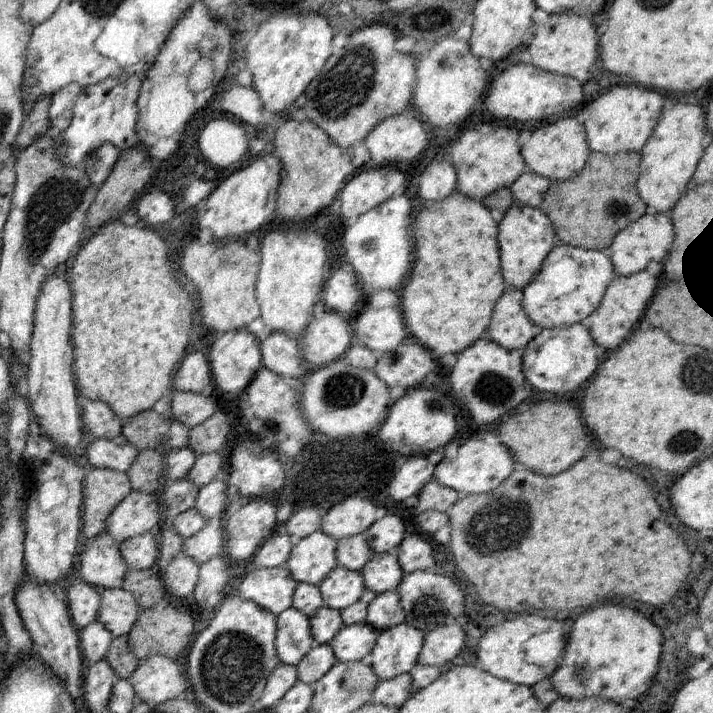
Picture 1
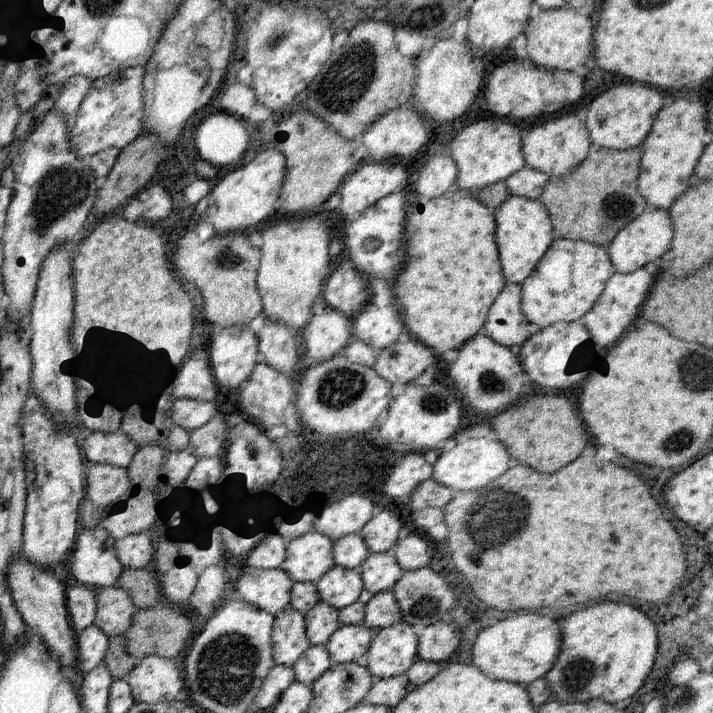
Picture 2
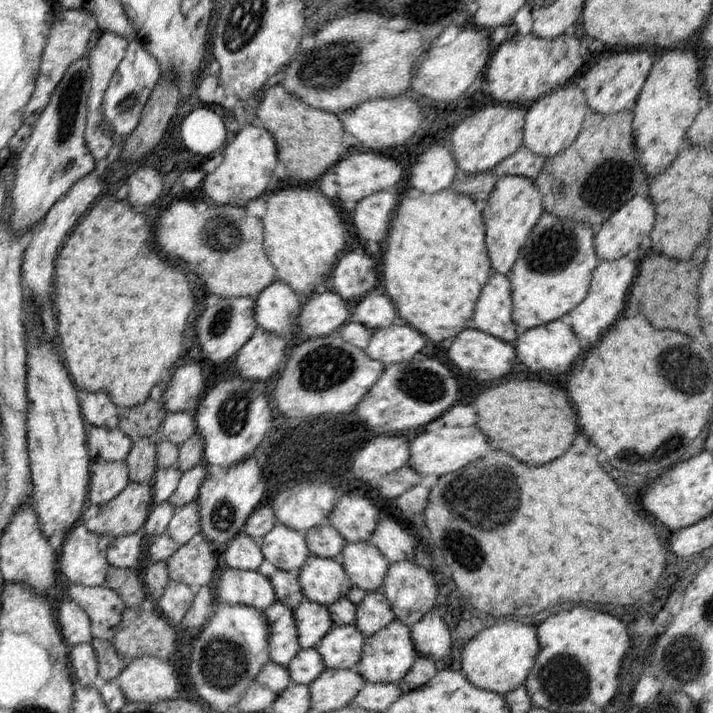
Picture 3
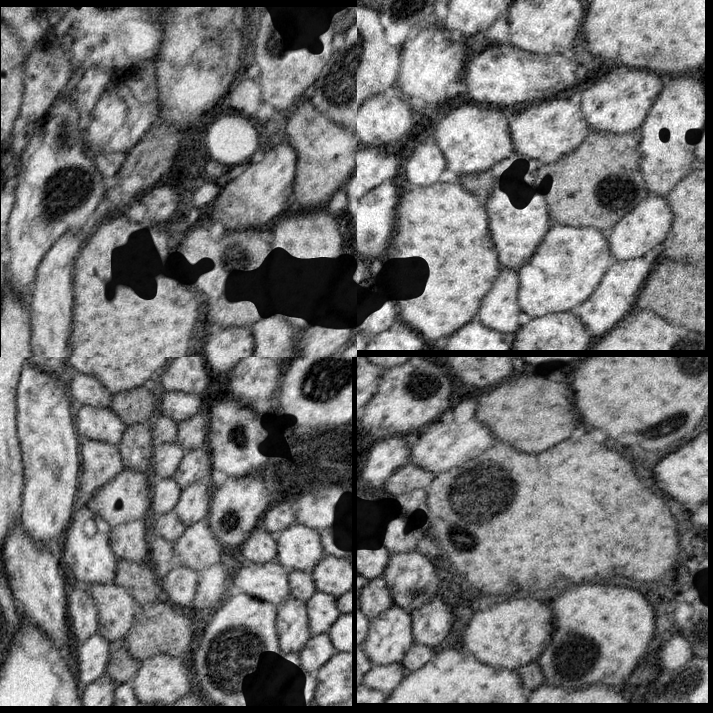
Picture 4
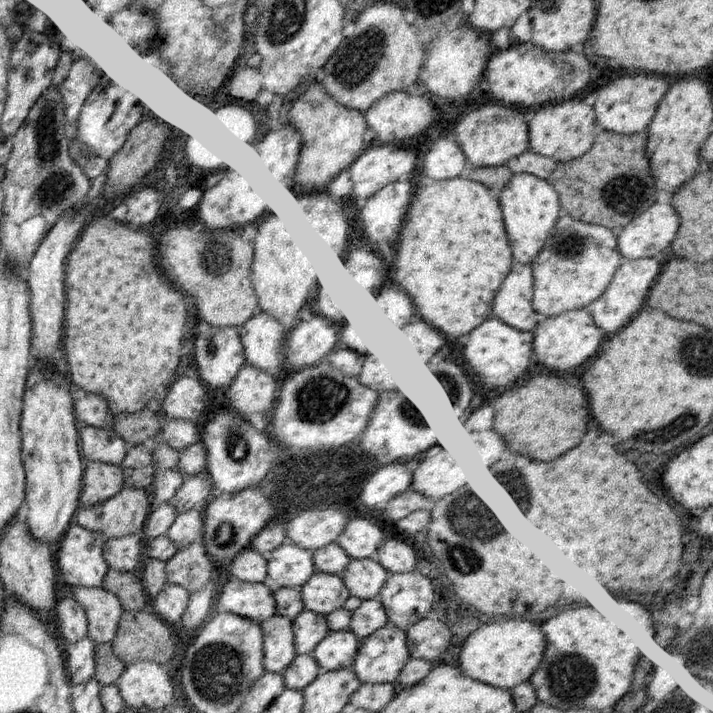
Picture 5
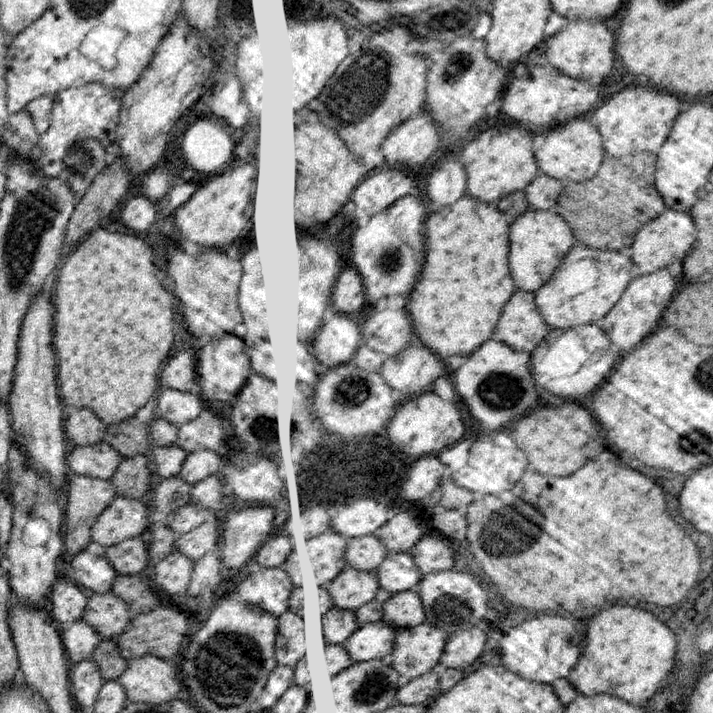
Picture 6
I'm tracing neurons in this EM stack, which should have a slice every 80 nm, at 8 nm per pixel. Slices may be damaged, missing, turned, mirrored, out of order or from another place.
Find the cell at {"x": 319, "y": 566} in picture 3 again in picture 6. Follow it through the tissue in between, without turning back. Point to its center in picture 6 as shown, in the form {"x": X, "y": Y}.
{"x": 354, "y": 589}

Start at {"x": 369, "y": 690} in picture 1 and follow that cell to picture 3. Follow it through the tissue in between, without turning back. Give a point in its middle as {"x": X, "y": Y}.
{"x": 335, "y": 689}

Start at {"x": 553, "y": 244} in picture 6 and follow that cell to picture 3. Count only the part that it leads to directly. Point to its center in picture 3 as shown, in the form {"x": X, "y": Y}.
{"x": 512, "y": 210}

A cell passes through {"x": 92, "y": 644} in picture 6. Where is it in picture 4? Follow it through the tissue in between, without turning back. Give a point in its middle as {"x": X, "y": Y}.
{"x": 92, "y": 655}

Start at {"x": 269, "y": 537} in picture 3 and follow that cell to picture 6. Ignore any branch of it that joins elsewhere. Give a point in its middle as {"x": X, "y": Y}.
{"x": 321, "y": 559}

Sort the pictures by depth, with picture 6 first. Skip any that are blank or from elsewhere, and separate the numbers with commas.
6, 1, 2, 4, 5, 3

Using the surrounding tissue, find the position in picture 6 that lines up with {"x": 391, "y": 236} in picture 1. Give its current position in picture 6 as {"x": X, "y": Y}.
{"x": 399, "y": 235}

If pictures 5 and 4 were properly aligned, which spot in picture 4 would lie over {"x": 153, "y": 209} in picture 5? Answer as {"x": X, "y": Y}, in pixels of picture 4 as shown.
{"x": 170, "y": 203}

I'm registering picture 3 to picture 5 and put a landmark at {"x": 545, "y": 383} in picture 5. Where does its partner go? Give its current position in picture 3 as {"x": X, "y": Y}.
{"x": 532, "y": 390}

